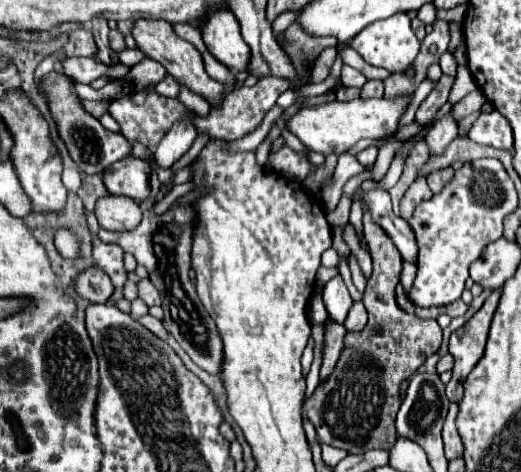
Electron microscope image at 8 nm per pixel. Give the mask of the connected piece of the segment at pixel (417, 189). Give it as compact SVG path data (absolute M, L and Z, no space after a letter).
M418 177L418 179L410 185L408 193L406 193L406 195L402 197L402 201L400 201L400 215L402 215L402 219L410 219L412 213L414 213L414 207L416 207L418 203L430 199L430 195L432 195L432 191L430 191L430 187L426 185L426 177Z

